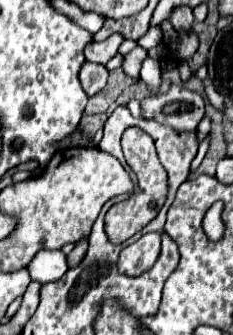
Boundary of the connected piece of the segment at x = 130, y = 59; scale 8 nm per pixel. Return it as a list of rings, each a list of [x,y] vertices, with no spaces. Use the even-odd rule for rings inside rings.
[[[136,47],[134,51],[130,51],[126,57],[124,57],[124,63],[122,63],[122,69],[126,71],[126,75],[138,79],[140,77],[140,67],[142,67],[142,61],[148,57],[148,51],[142,49],[142,47]]]

